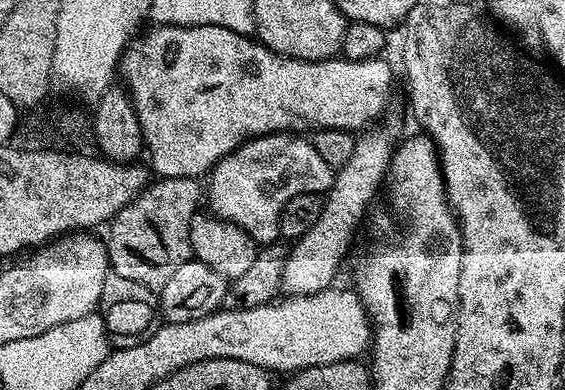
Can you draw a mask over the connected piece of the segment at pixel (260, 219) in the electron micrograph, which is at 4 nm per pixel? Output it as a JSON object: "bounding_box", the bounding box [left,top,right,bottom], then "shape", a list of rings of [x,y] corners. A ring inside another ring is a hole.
{"bounding_box":[204,132,336,246],"shape":[[[273,132],[267,136],[256,136],[246,140],[236,151],[230,152],[221,162],[219,162],[219,164],[214,165],[208,173],[210,185],[208,183],[205,185],[204,200],[207,205],[210,203],[208,208],[213,215],[218,216],[222,220],[232,222],[236,226],[240,226],[254,239],[255,244],[265,246],[275,243],[276,237],[278,236],[278,219],[284,210],[284,206],[288,202],[292,202],[292,198],[296,198],[296,194],[325,194],[329,192],[334,184],[335,175],[336,169],[332,166],[328,166],[328,162],[324,162],[324,158],[320,158],[320,154],[316,154],[313,143],[311,143],[305,135],[295,134],[293,132]]]}

